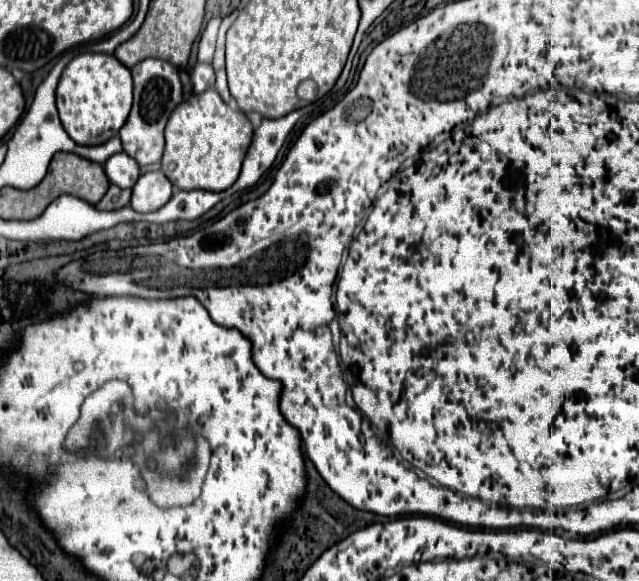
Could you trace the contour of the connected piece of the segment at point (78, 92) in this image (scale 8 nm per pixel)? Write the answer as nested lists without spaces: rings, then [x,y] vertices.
[[[80,53],[62,71],[56,105],[66,133],[78,145],[100,145],[118,135],[132,107],[132,75],[114,55]]]

